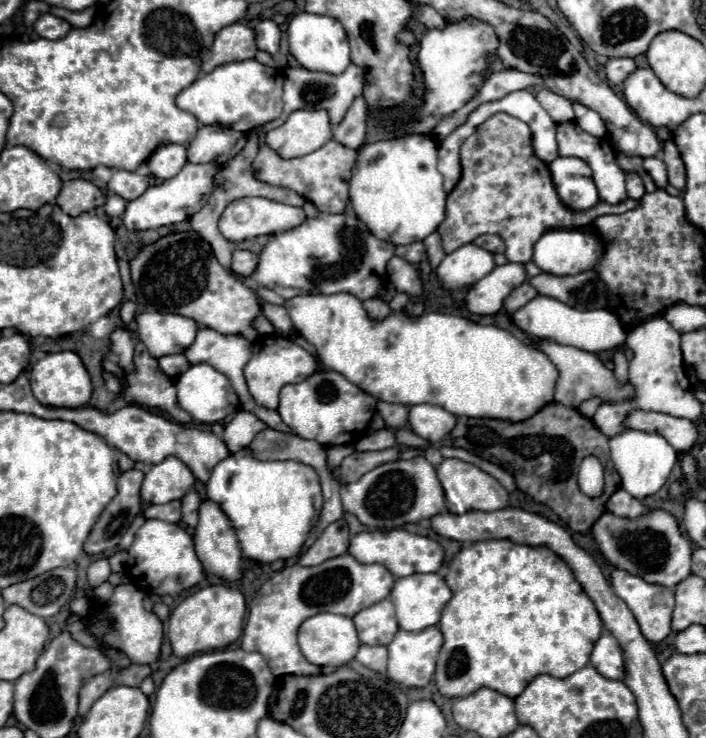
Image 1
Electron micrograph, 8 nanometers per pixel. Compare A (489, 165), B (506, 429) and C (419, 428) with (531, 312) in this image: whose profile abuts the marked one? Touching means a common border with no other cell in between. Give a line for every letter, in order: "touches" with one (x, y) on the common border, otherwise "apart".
A: apart
B: apart
C: apart

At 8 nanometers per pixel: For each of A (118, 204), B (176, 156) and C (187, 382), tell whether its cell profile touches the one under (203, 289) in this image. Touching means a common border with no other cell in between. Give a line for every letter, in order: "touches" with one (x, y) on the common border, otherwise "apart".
A: apart
B: apart
C: apart

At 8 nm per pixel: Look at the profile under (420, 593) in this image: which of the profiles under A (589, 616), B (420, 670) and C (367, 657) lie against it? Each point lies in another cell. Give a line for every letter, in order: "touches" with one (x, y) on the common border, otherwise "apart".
A: touches (448, 600)
B: touches (418, 630)
C: apart

